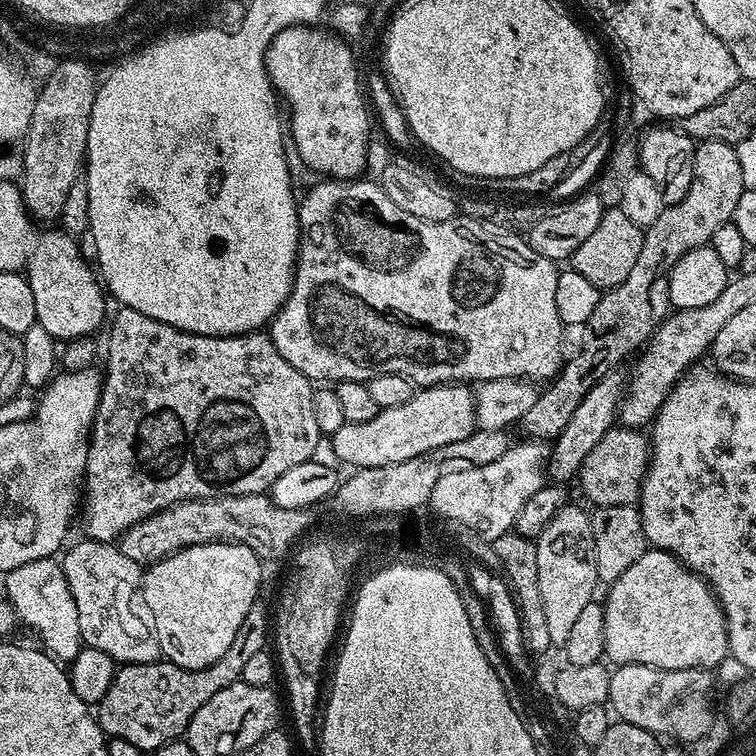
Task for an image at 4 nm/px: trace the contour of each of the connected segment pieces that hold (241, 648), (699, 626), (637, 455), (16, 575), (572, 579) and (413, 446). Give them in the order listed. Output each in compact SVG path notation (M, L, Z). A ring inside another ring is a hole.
M256 603L246 614L230 650L218 662L202 670L186 670L177 664L157 662L155 664L126 664L117 667L110 690L98 705L100 729L105 737L134 742L145 754L155 753L163 744L183 737L188 723L198 714L202 706L226 686L240 679L242 666L249 658L265 651L264 635L270 632L270 616L264 613L263 603Z
M661 548L645 550L642 558L638 558L638 562L634 562L629 568L624 569L619 576L615 577L607 585L607 588L608 597L603 597L602 600L604 605L604 656L607 659L612 659L614 662L613 665L649 664L651 668L661 668L662 670L688 670L690 668L716 670L716 667L724 659L726 661L729 659L728 627L724 621L724 611L720 609L720 604L716 601L716 595L713 594L710 585L697 572L691 572L681 560L674 558L668 552L664 552Z
M614 426L587 452L580 464L577 479L585 496L595 507L633 505L640 495L640 481L650 459L650 444L635 427Z
M35 558L12 568L4 576L3 595L12 603L17 621L40 635L43 651L60 662L71 662L82 647L78 626L78 606L70 594L64 565L56 558Z
M568 502L559 508L549 522L541 530L540 535L534 540L536 545L536 562L538 564L538 590L542 594L542 610L546 610L546 627L550 630L550 638L553 645L563 646L570 634L570 626L578 614L582 612L582 606L593 603L592 591L598 585L596 563L594 562L594 534L590 530L591 515L587 511L575 508L574 503Z
M460 382L438 384L413 391L410 402L402 402L402 406L379 409L377 416L369 421L346 422L342 430L330 437L330 444L337 458L344 464L353 464L353 469L377 468L404 462L415 455L425 456L430 450L448 446L450 442L460 442L476 427L473 389Z

